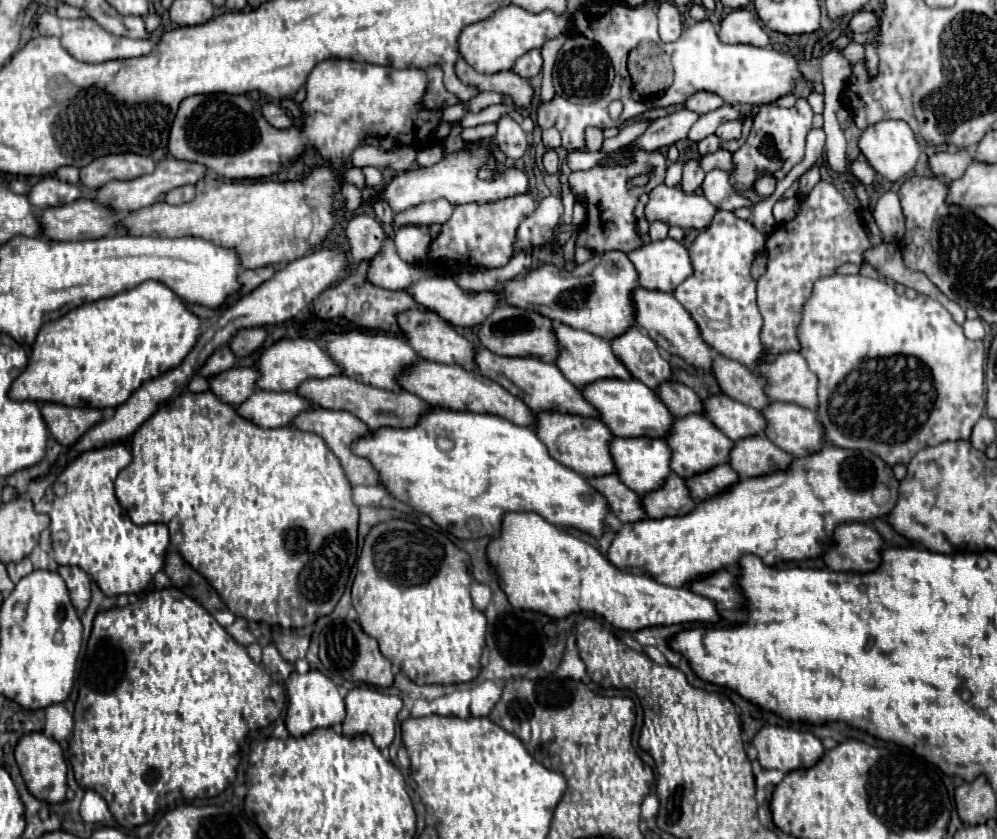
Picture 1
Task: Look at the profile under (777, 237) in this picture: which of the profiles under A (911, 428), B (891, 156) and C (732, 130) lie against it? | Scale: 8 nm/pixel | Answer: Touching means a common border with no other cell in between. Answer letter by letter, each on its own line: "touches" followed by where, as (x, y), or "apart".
A: touches (804, 304)
B: apart
C: apart

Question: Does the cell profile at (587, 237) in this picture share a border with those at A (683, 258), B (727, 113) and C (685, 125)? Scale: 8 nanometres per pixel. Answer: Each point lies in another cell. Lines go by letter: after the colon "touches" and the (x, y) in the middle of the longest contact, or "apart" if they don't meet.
A: touches (636, 248)
B: apart
C: touches (646, 150)

